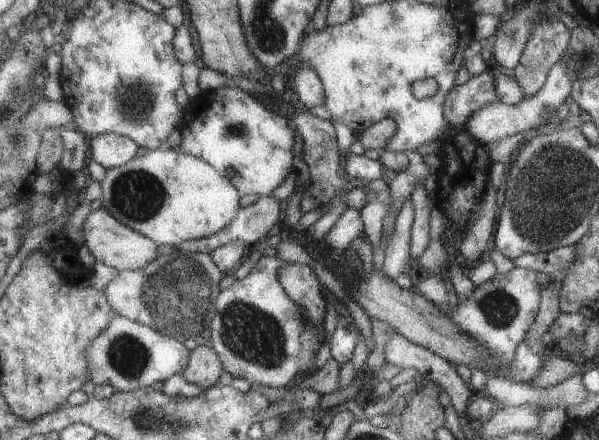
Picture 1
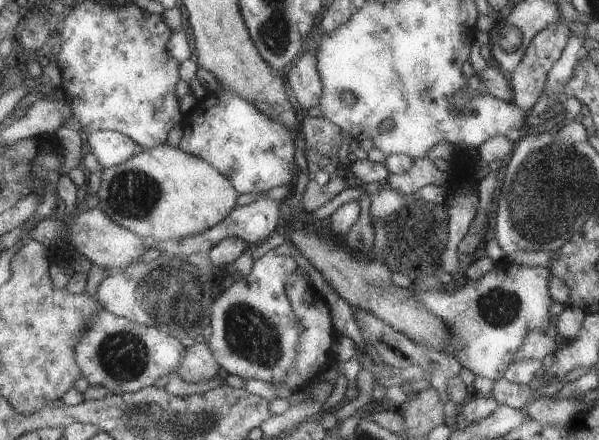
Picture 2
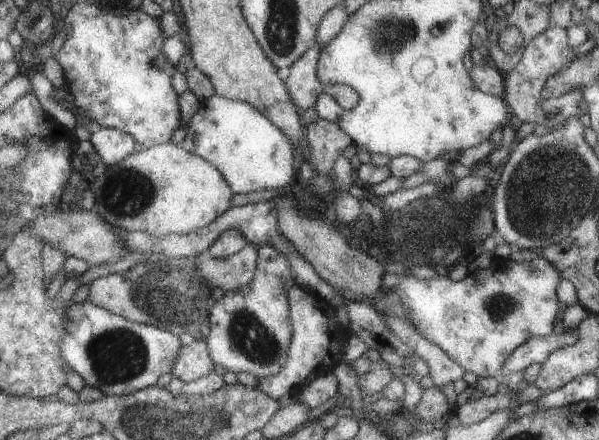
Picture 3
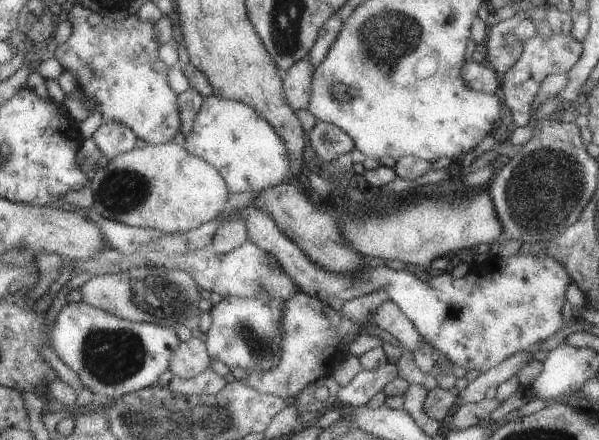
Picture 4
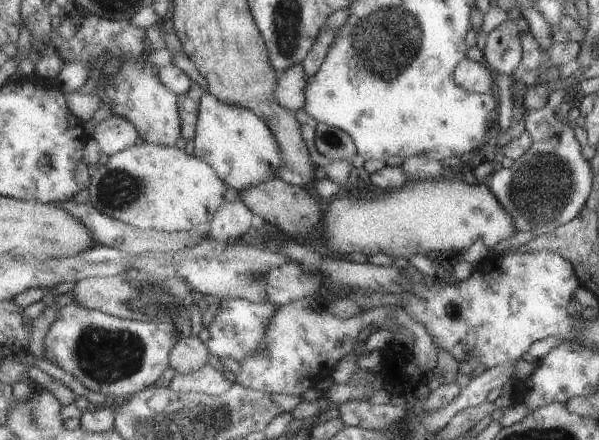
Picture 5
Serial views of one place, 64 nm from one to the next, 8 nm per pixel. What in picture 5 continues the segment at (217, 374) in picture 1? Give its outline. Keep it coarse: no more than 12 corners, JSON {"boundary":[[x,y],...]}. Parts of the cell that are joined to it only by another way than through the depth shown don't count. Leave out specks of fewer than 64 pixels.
{"boundary":[[183,336],[171,354],[175,374],[193,374],[209,362],[199,336]]}

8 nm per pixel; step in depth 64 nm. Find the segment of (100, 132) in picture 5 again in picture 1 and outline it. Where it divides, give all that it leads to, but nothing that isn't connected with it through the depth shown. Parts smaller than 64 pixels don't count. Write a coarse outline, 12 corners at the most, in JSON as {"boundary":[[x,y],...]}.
{"boundary":[[115,132],[91,136],[91,154],[111,170],[133,162],[139,146]]}

